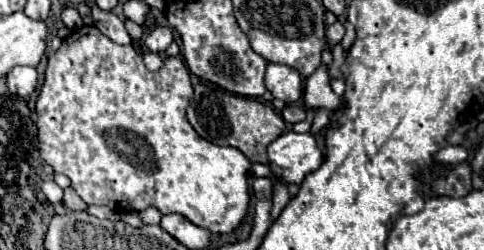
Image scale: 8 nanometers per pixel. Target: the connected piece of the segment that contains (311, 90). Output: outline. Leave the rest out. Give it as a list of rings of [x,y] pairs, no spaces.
[[[325,50],[323,64],[305,80],[305,90],[303,90],[305,110],[313,110],[313,108],[335,110],[339,106],[339,96],[331,90],[329,84],[329,74],[327,74],[329,66],[331,66],[331,54],[329,50]]]

